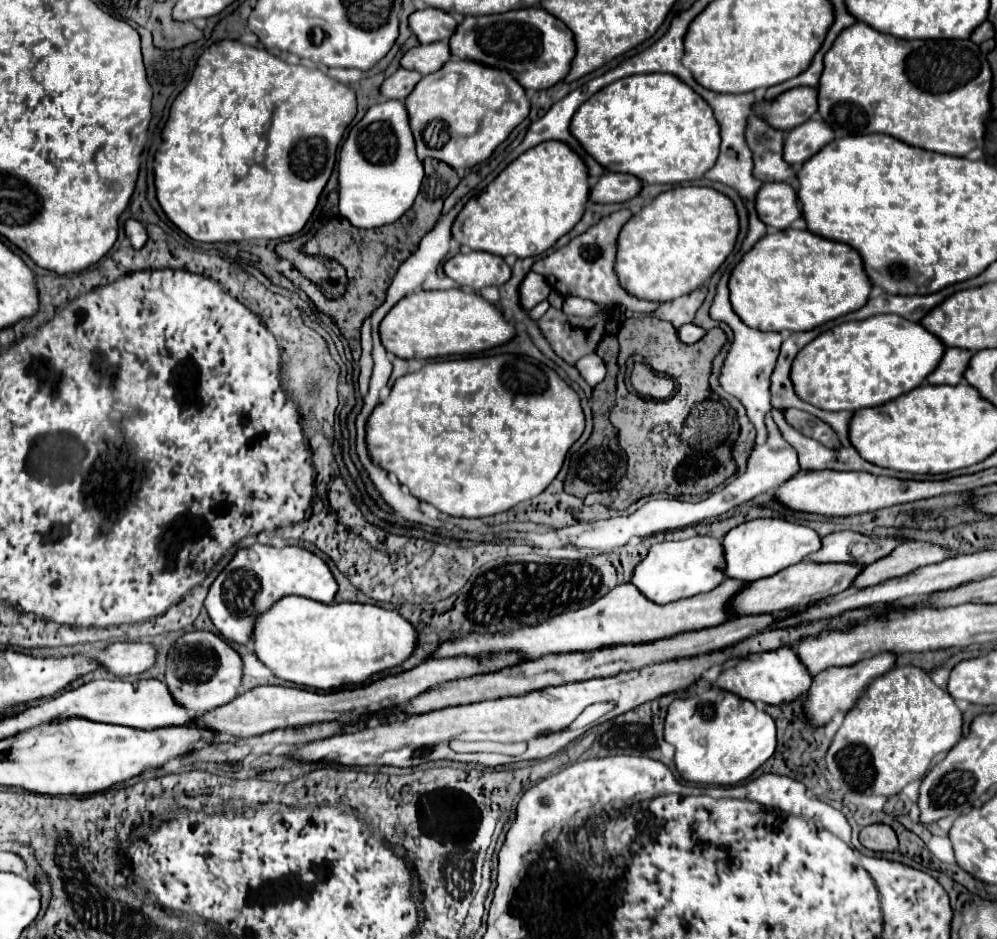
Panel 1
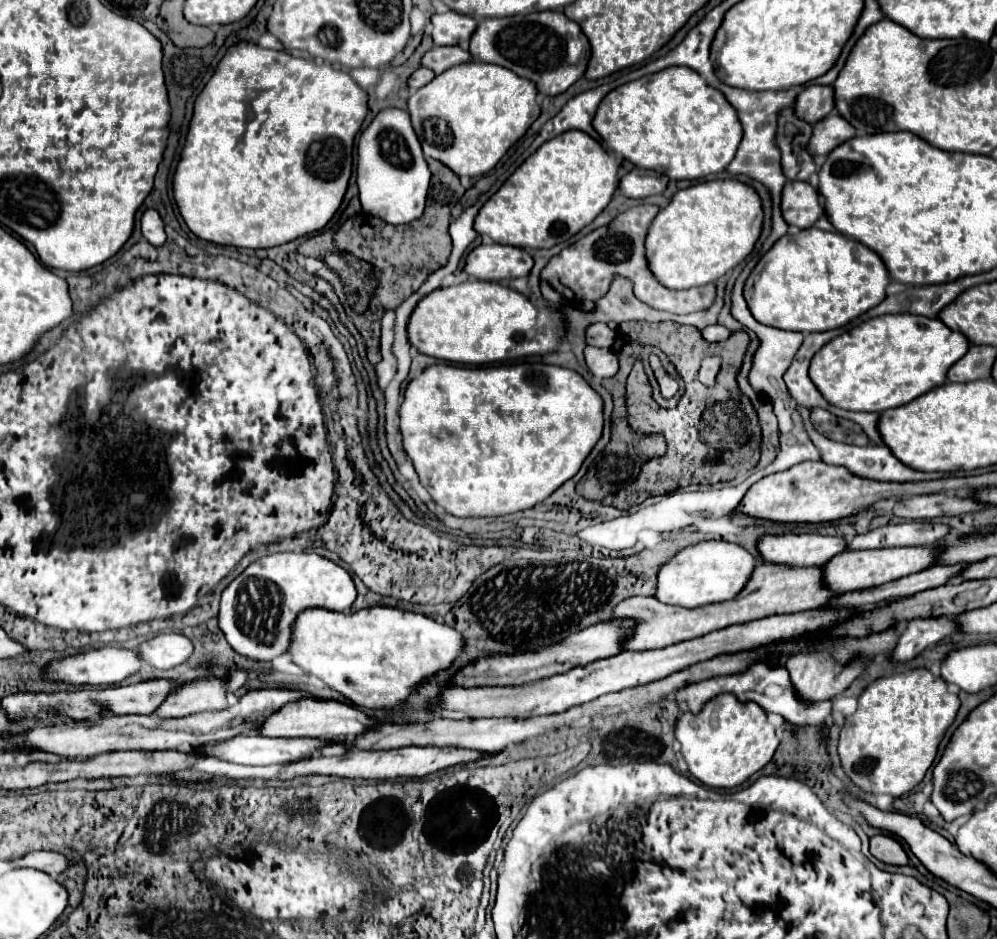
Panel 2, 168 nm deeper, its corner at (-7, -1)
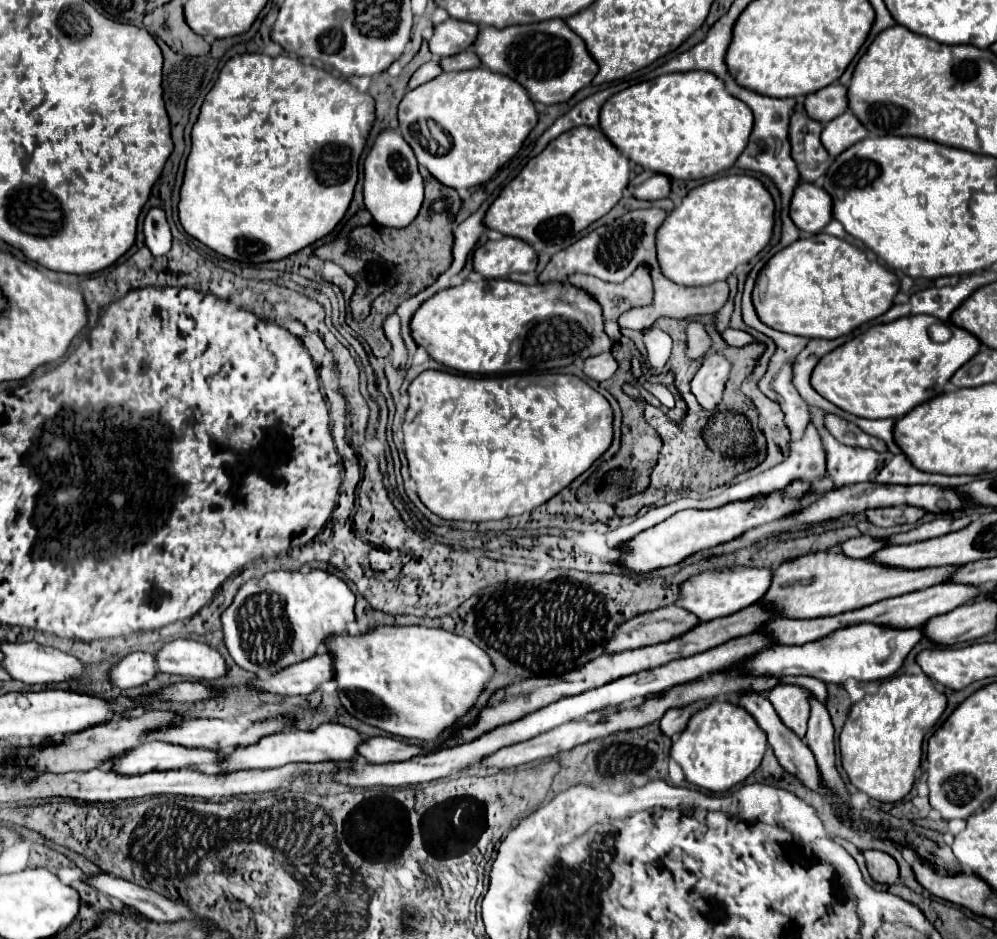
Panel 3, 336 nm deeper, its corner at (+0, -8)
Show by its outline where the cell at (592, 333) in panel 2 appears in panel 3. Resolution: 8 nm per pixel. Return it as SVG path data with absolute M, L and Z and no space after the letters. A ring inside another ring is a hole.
M485 278L479 282L463 282L461 286L455 288L447 288L435 296L431 296L429 300L425 300L421 304L421 308L415 312L413 320L411 320L411 336L415 338L415 342L423 348L427 348L427 352L431 354L431 358L435 358L437 362L445 364L447 368L453 368L457 372L465 372L465 374L509 374L509 372L545 372L545 370L553 370L553 368L561 368L561 366L569 366L573 364L577 358L585 360L589 356L597 356L603 352L609 352L613 346L613 340L605 334L605 318L603 318L603 310L601 304L583 288L577 288L569 282L547 282L547 284L519 284L519 282L511 282L509 278Z

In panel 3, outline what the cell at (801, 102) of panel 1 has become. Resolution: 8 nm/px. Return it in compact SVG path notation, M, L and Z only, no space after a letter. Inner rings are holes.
M835 82L819 92L813 92L805 100L805 110L813 120L821 120L827 124L829 120L841 116L847 112L849 100L847 100L847 86Z

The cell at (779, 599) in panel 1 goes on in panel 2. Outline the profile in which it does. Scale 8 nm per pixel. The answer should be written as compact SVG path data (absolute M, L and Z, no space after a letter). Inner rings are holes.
M898 547L898 549L870 549L870 551L842 551L822 565L822 583L834 593L848 593L868 587L878 587L898 577L918 573L934 563L934 547Z

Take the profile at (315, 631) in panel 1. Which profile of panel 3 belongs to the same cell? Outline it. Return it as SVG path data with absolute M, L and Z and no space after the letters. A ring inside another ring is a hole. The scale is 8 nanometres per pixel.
M379 626L365 636L335 636L327 642L335 658L341 704L359 720L407 740L433 742L451 732L487 688L495 666L485 650L465 636L425 626Z

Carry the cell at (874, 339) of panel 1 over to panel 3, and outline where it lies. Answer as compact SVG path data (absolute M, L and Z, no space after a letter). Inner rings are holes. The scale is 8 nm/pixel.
M919 314L869 328L865 334L823 356L811 376L813 388L835 406L861 418L905 416L915 406L939 396L951 376L981 348L981 342L971 332L957 326L951 328L953 338L949 342L933 342L927 334L933 322L933 316Z

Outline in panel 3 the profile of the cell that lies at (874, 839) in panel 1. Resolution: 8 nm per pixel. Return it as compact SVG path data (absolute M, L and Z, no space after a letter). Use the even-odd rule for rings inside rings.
M867 850L863 852L863 856L867 862L867 870L875 882L895 884L899 880L899 866L889 854L879 850Z

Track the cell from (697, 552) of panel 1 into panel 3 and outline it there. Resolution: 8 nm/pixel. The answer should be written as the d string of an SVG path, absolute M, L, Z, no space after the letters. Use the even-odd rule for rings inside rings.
M743 566L743 568L725 568L725 570L717 570L717 572L703 572L691 580L687 580L681 586L679 606L687 608L695 616L699 616L701 622L731 616L731 614L747 608L747 604L755 604L765 596L765 592L771 586L773 570L775 570L775 566L769 566L769 568Z

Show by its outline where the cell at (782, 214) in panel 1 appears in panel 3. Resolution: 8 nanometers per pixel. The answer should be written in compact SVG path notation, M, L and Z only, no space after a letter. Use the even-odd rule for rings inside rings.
M803 182L791 200L791 218L807 234L819 234L833 220L833 200L817 184Z

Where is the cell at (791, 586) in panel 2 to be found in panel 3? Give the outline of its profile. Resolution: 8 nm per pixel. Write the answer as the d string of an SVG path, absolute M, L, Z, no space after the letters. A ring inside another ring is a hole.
M827 552L827 556L801 556L795 564L781 564L773 576L773 584L763 600L779 600L783 604L783 616L795 618L823 618L851 610L871 606L879 600L923 590L935 584L951 580L959 566L919 568L907 570L897 566L885 566L873 558L857 560L841 552Z

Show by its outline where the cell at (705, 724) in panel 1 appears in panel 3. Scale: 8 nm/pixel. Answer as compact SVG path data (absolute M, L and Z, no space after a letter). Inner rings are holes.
M715 700L691 716L687 728L671 746L671 758L681 766L691 784L711 792L723 792L743 782L761 764L765 748L765 732L745 708Z

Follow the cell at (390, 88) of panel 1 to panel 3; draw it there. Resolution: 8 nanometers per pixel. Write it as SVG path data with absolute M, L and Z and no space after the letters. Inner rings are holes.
M437 58L425 62L425 64L411 76L411 80L409 80L409 90L413 90L413 88L417 88L417 86L421 86L421 84L433 80L433 78L437 78L441 72L443 72L443 68L441 68L441 64L439 64Z

